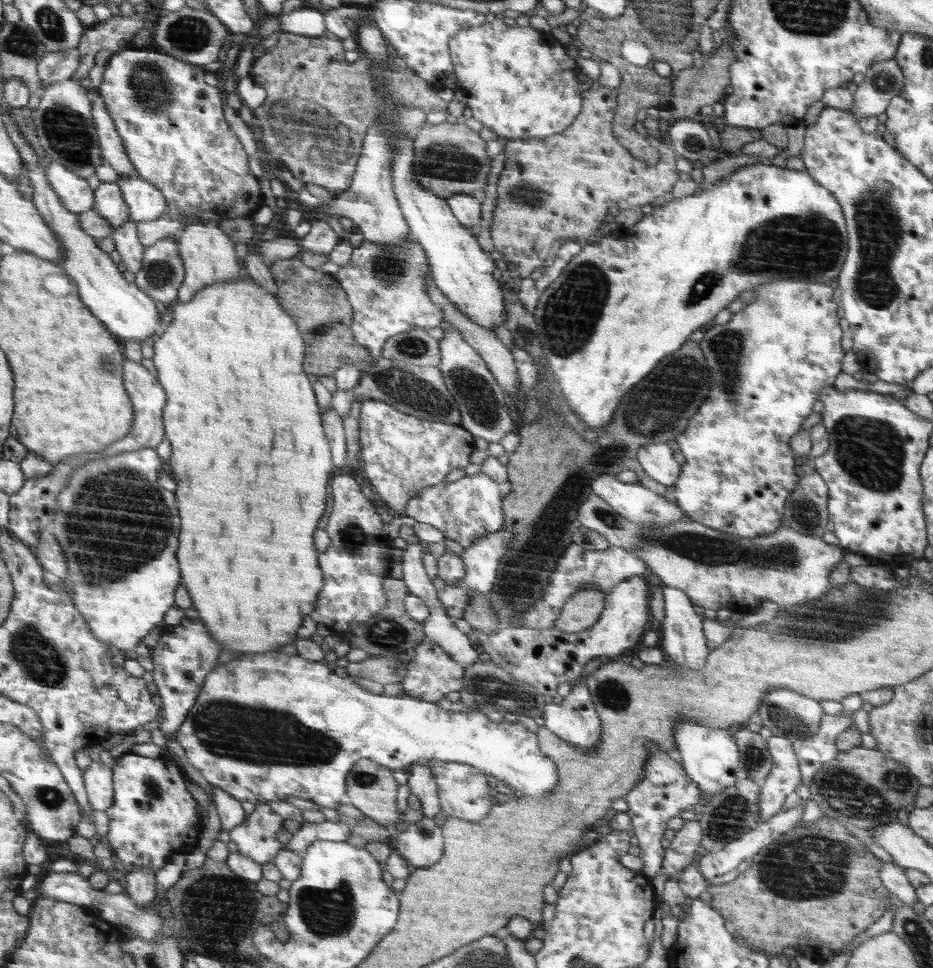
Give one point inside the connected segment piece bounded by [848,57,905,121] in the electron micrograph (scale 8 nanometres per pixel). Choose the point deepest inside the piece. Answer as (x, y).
(885, 80)

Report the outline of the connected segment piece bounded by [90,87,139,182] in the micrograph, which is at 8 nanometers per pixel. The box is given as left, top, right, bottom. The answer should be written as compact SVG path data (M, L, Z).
M91 87L90 92L94 105L93 115L101 136L101 147L106 163L109 163L118 172L118 182L120 182L120 177L122 176L139 174L137 166L130 158L125 140L118 130L117 121L110 114L107 102L104 100L101 91Z

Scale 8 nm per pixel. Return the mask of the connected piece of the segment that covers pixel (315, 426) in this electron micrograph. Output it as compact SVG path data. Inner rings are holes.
M234 279L229 283L214 283L203 288L190 302L180 302L174 307L175 315L168 321L166 330L155 341L155 356L152 358L157 367L157 375L169 393L169 404L165 409L167 439L174 444L174 460L170 462L178 480L178 502L182 504L184 532L182 532L182 572L186 576L186 586L190 588L196 608L200 610L202 620L210 632L224 644L224 648L244 652L270 652L290 640L295 640L294 632L300 628L302 618L312 612L312 602L324 584L319 567L317 549L314 550L314 532L318 520L324 516L326 508L326 490L332 474L333 456L330 456L329 440L324 436L320 408L316 406L312 384L302 370L305 357L303 338L297 329L296 320L283 308L279 298L268 289L263 289L253 279Z

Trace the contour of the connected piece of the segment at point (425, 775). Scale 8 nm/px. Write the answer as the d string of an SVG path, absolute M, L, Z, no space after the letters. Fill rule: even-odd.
M427 762L414 763L408 768L407 785L411 794L420 799L422 814L434 818L440 812L440 801L437 793L435 774Z

